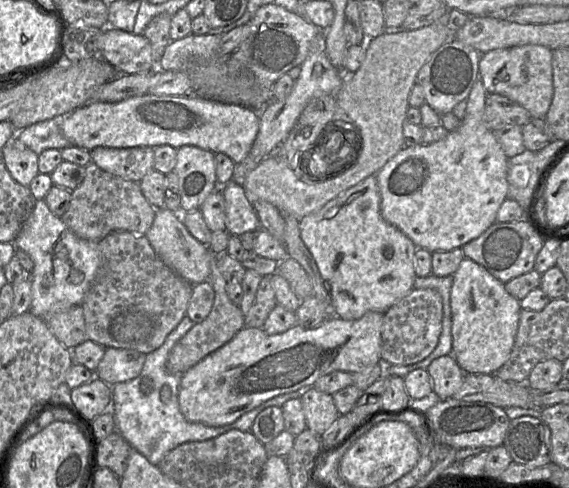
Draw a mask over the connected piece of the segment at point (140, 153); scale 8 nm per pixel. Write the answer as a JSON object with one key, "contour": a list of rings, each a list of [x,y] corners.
{"contour":[[[96,147],[90,151],[92,161],[103,171],[125,180],[140,182],[154,170],[154,148]]]}

